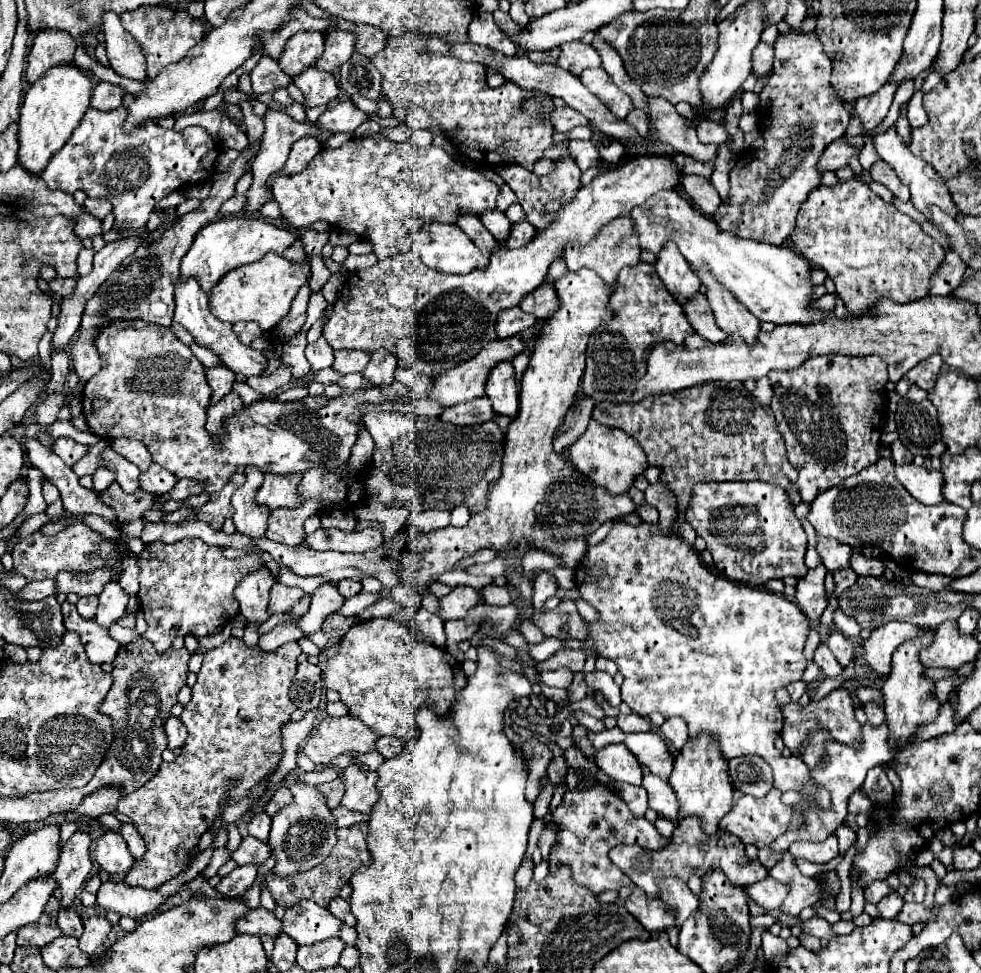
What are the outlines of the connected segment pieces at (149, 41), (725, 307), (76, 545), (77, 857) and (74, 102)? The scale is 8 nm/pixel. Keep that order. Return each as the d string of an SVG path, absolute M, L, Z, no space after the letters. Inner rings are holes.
M145 6L139 10L123 12L121 14L123 28L133 34L133 38L139 42L141 52L147 60L147 78L155 78L163 68L167 68L173 62L179 62L185 58L187 50L193 48L203 40L203 22L191 18L185 12L171 12L161 6Z
M697 270L697 276L707 286L707 300L713 308L717 326L727 334L739 334L749 346L753 346L759 334L759 320L745 306L739 306L739 302L735 302L735 298L731 298L731 294L727 294L707 270Z
M77 522L77 524L67 526L53 538L47 538L35 532L23 538L19 544L15 544L11 554L15 562L13 570L17 574L25 576L27 580L45 580L45 578L55 578L63 570L91 572L91 570L97 570L99 566L107 566L107 562L111 562L111 550L115 550L115 546L111 546L111 540L99 536L87 524Z
M77 830L61 850L59 864L53 872L53 878L63 894L61 910L71 908L77 890L81 888L81 884L85 882L87 874L93 868L91 856L89 856L89 846L91 846L91 838L85 832Z
M65 62L57 64L45 72L43 78L33 82L23 98L21 116L19 116L19 162L25 170L33 174L41 174L43 166L49 162L51 154L63 148L79 120L89 108L93 84L89 76L75 64Z

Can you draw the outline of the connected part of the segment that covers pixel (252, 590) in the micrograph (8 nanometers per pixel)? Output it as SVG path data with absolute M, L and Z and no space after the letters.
M265 564L239 580L239 586L235 588L235 598L239 600L239 612L249 622L263 622L269 618L267 606L271 586L275 582L277 582L275 576Z

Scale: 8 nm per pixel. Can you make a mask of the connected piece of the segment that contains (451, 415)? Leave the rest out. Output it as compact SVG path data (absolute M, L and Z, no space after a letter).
M475 398L471 402L463 402L451 408L445 408L441 414L441 420L453 422L457 426L471 426L471 424L481 424L485 420L491 420L495 416L491 408L489 398Z

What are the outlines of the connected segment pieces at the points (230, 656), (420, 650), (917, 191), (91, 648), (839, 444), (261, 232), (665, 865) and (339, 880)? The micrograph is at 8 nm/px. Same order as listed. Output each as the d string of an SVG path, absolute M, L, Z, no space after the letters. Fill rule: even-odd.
M229 638L219 648L205 652L193 698L181 714L189 732L183 744L185 754L177 756L175 762L163 762L149 782L119 800L117 810L133 820L147 848L123 882L157 890L185 872L197 856L201 834L221 814L221 802L241 802L253 786L277 770L283 758L281 728L295 712L289 686L297 672L299 654L297 642L265 652L259 646L247 646L243 638Z
M373 618L367 622L355 624L343 636L339 654L335 658L327 660L325 684L327 684L327 688L339 692L341 702L349 708L351 716L359 718L365 726L369 726L379 736L395 736L403 744L407 744L419 736L415 712L421 708L421 704L429 702L429 704L441 708L437 712L445 712L449 708L449 704L453 702L455 692L467 684L467 678L461 670L461 662L447 660L445 650L439 650L437 646L417 642L405 624L393 622L391 618Z
M895 126L887 128L885 132L875 134L875 136L873 136L873 146L875 146L879 158L883 158L883 160L897 172L897 176L901 178L901 182L909 186L909 190L911 190L911 202L915 204L917 210L921 210L923 214L927 214L927 206L931 206L931 204L943 206L943 210L955 210L955 208L957 208L957 206L953 204L953 200L951 200L951 194L949 194L945 182L939 178L939 174L937 174L927 162L923 162L921 158L917 158L917 156L911 154L909 146L907 146L907 144L903 142L903 138L897 134L897 128L895 128Z
M63 602L61 608L63 608L65 628L79 634L79 638L81 638L81 642L83 642L83 646L85 646L87 658L89 658L93 664L113 662L121 644L115 642L115 640L109 636L109 630L103 628L103 626L99 626L95 620L85 620L85 618L77 612L77 606L75 606L75 604Z
M815 356L795 370L769 374L769 380L773 386L771 410L785 438L789 462L799 466L797 486L803 502L813 502L819 494L817 480L827 486L827 470L833 470L833 464L875 464L881 458L883 398L889 378L879 358Z
M227 216L213 220L205 228L201 228L187 252L187 256L181 260L181 276L195 276L205 292L211 290L211 286L229 270L251 264L261 260L267 252L283 254L293 242L297 240L297 232L291 228L285 228L281 224L275 224L265 218L255 216Z
M685 818L681 824L677 824L671 846L667 846L665 850L653 852L635 844L619 844L609 850L609 860L615 866L619 866L635 882L635 886L639 886L649 898L661 898L661 892L657 886L659 878L677 876L683 882L687 882L691 876L703 878L707 872L721 870L735 886L741 886L741 888L767 878L767 870L763 868L759 860L749 862L739 838L731 838L729 834L723 834L723 832L715 834L715 838L707 838L707 834L699 830L699 822L695 822L695 818Z
M367 822L339 828L335 850L331 852L331 858L327 862L323 862L323 866L315 866L315 870L307 870L303 874L297 874L295 878L275 878L273 874L269 874L267 888L271 890L275 902L285 908L291 908L299 900L309 898L309 900L317 902L319 906L327 906L335 896L339 896L341 884L347 884L359 866L371 866L371 856L369 856L365 838L367 838ZM337 848L341 848L341 850L337 850Z

